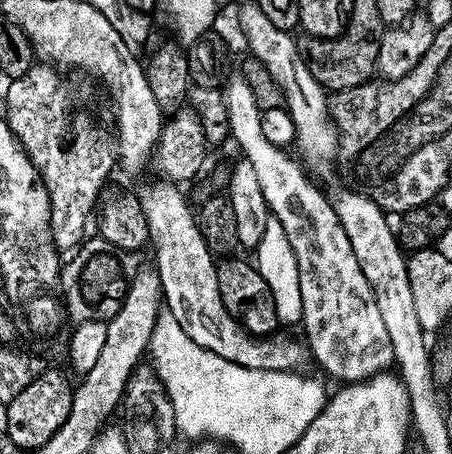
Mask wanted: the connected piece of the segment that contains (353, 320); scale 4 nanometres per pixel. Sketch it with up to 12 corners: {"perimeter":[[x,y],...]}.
{"perimeter":[[241,74],[229,131],[296,254],[304,344],[332,379],[394,364],[329,195],[272,146]]}

